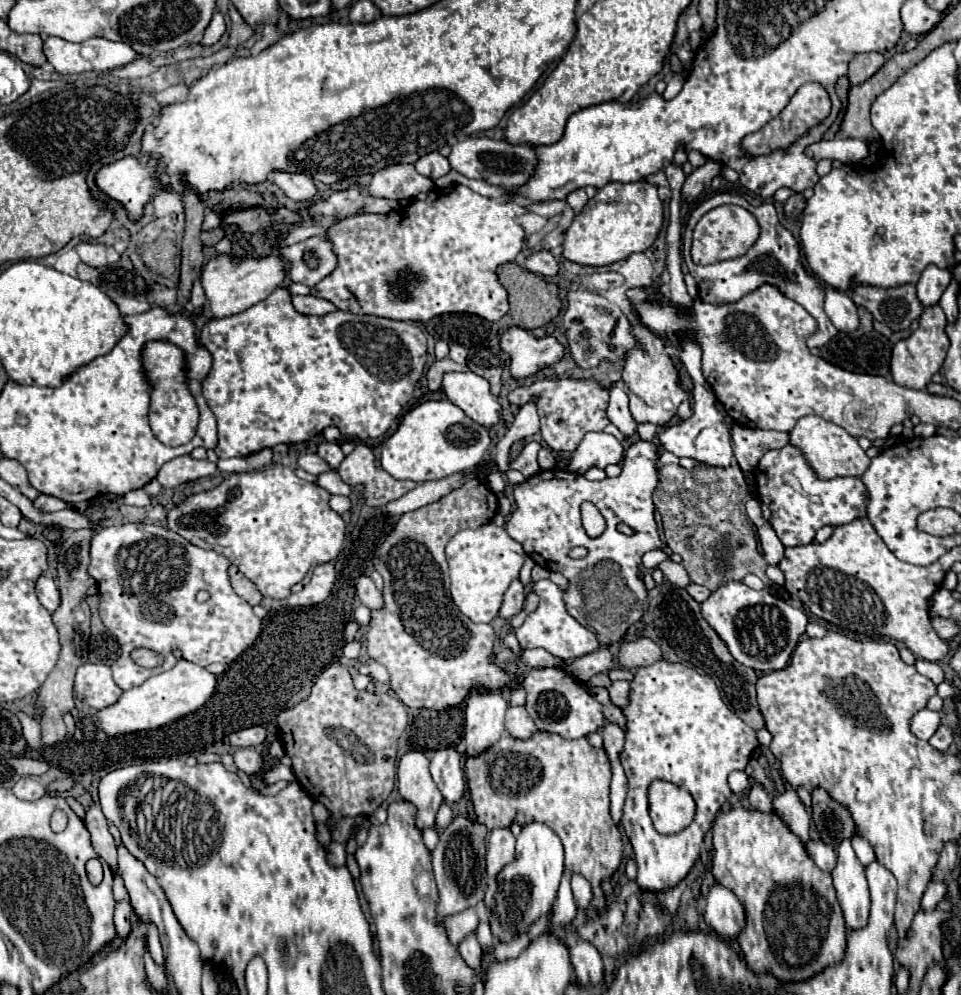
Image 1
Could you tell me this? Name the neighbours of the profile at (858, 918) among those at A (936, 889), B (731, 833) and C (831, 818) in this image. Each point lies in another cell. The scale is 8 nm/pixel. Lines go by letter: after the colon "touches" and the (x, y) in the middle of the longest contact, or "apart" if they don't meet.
A: apart
B: touches (838, 901)
C: touches (841, 841)

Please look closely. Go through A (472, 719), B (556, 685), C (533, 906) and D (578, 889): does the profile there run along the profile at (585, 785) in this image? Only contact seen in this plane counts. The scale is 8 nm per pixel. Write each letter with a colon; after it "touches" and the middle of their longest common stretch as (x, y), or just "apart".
A: touches (486, 749)
B: touches (560, 736)
C: touches (556, 835)
D: touches (590, 885)

